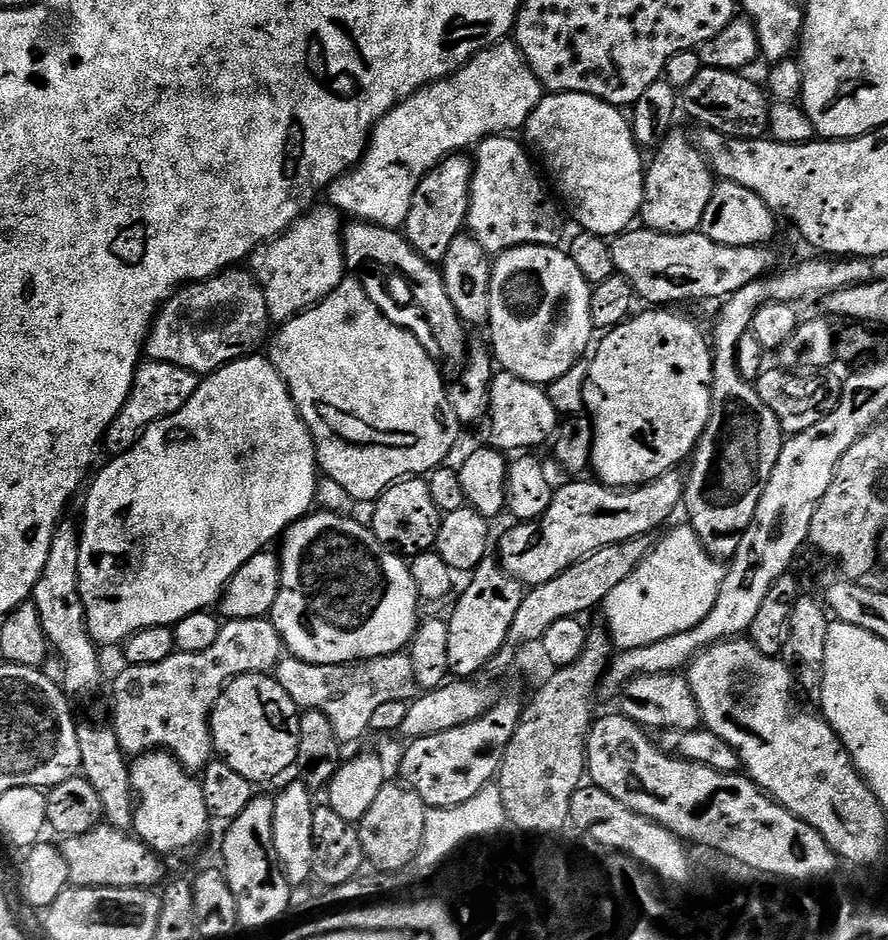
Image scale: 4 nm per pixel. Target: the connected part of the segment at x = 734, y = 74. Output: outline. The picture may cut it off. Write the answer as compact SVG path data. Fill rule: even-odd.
M701 67L698 78L690 82L682 90L682 108L688 111L688 116L692 120L697 120L697 125L718 130L718 134L738 138L739 140L758 140L768 132L768 119L770 118L770 97L763 87L760 88L751 80L744 76L743 71L730 68L710 68Z

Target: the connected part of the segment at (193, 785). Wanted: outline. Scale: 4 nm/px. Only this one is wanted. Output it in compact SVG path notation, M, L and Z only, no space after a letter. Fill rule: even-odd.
M144 752L130 764L130 786L135 803L131 831L137 840L155 852L184 852L200 844L208 836L208 827L214 824L202 794L199 779L183 768L170 752Z

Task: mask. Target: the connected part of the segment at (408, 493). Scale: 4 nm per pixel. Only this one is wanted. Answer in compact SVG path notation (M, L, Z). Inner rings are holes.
M405 478L390 485L379 500L375 501L370 519L372 533L392 552L405 558L431 552L436 547L442 513L432 497L432 491L424 478Z

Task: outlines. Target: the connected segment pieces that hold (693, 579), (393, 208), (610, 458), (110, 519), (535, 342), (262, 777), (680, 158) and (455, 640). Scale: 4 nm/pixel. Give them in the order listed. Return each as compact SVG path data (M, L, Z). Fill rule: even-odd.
M683 527L657 539L648 557L632 571L630 578L625 578L605 598L603 623L617 649L634 650L688 632L714 610L725 565L705 550L695 530Z
M501 42L483 48L465 68L459 68L454 75L418 89L414 95L394 105L376 124L372 139L368 141L368 151L359 164L338 177L326 190L327 203L353 221L403 229L406 214L410 214L410 202L414 202L414 190L418 190L418 182L422 182L430 170L438 168L447 156L471 149L488 136L519 133L528 123L530 114L534 114L540 105L541 99L540 80L515 42Z
M648 310L652 312L644 312L639 316L639 314L633 315L631 318L624 321L623 324L620 324L618 327L605 331L603 333L604 336L598 343L595 345L594 351L591 353L590 356L590 363L588 366L588 381L586 382L586 390L584 391L584 407L586 409L587 415L591 419L592 423L592 452L591 452L591 463L590 468L591 471L596 471L595 479L599 481L601 484L607 484L610 488L615 488L617 490L635 490L645 484L650 483L652 480L656 480L659 478L659 476L666 475L667 472L679 469L681 466L691 457L692 453L696 450L696 444L700 439L702 438L702 434L706 430L706 422L710 418L710 414L712 413L712 349L710 347L710 340L707 335L704 336L702 333L700 333L700 328L698 325L695 324L692 320L687 320L684 316L679 316L679 311L676 310Z
M253 354L244 356L241 360L230 362L226 366L222 366L216 372L210 372L207 376L199 381L197 389L194 394L190 395L189 401L186 402L180 410L168 417L162 417L158 421L154 421L149 425L143 433L141 433L136 445L128 452L120 455L113 455L108 461L109 464L101 470L96 476L96 481L92 485L89 483L88 497L84 500L84 524L82 520L82 527L80 528L80 553L78 554L78 578L80 579L80 593L82 594L82 602L86 610L86 622L88 629L92 635L92 639L96 641L97 645L105 646L104 644L116 644L116 646L123 645L128 637L133 636L135 632L141 632L147 628L153 628L159 624L165 626L174 626L182 618L186 618L186 614L194 614L195 612L203 612L211 609L213 606L219 605L220 598L224 594L224 588L230 582L230 578L234 578L234 574L238 574L238 570L242 570L242 566L246 566L246 562L250 562L250 558L254 558L254 554L265 551L269 547L271 540L279 541L284 533L297 524L299 520L304 519L313 511L316 504L316 482L318 479L318 461L316 459L316 444L312 440L312 431L306 426L306 422L300 417L300 411L296 409L296 404L292 401L290 390L286 386L286 382L282 378L282 374L278 374L278 370L268 360L267 355Z
M527 244L499 253L492 260L488 293L490 318L486 328L492 331L490 348L495 363L503 371L531 384L547 386L554 378L562 378L589 351L594 335L590 318L592 288L567 251L547 244Z
M255 672L234 678L222 690L218 702L212 711L212 747L215 755L226 761L242 778L246 778L253 786L260 786L267 780L276 780L287 768L291 769L298 758L298 726L301 709L282 690L275 675Z
M673 130L655 149L653 156L656 157L650 160L644 173L644 201L639 214L643 227L666 234L697 231L718 183L712 167L704 159L704 153L691 135Z
M489 558L471 573L468 585L452 612L447 617L449 626L449 673L456 678L476 678L487 669L490 658L508 644L510 626L518 606L524 601L525 585L513 578L499 559Z

